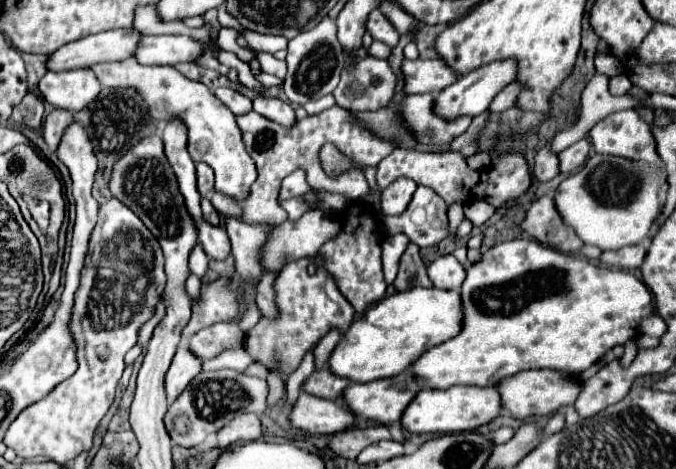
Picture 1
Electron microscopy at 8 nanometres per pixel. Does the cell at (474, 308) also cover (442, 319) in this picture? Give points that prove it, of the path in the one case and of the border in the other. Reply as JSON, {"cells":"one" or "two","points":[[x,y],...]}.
{"cells":"two","points":[[409,370],[417,362],[417,359],[420,359],[421,355],[425,354],[425,351],[460,335],[462,326],[464,326],[464,307],[460,290]]}

